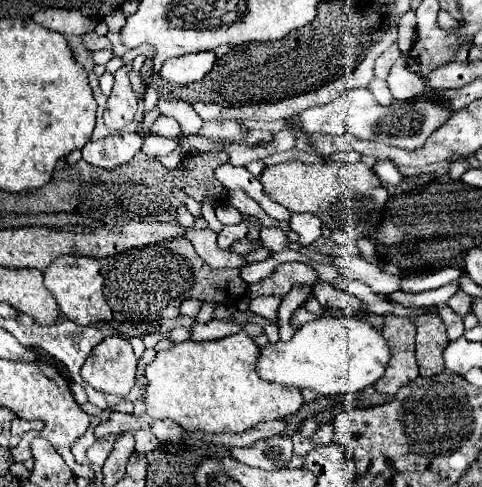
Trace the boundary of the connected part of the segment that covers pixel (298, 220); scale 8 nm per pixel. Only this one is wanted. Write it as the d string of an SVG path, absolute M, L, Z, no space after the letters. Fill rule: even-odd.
M294 215L290 217L290 227L292 231L296 231L300 235L300 243L306 247L310 245L312 241L316 241L320 237L320 219L316 215Z

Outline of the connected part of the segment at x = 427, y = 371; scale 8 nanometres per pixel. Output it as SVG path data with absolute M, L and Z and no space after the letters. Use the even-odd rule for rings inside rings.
M437 314L416 315L416 361L422 377L444 371L442 351L449 343L445 325Z

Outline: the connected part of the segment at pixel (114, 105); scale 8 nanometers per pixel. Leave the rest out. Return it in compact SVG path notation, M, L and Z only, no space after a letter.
M130 65L118 69L114 89L112 89L112 93L106 101L104 123L110 131L122 131L124 127L130 127L134 123L138 99L132 91L132 85L130 85L130 79L128 79L130 69L132 69Z

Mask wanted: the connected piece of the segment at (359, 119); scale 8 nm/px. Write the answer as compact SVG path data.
M354 89L344 95L340 95L336 101L322 105L322 107L310 107L306 111L300 111L294 119L302 133L326 133L326 135L344 135L350 133L358 139L366 141L380 141L392 147L400 147L406 151L418 151L430 133L442 125L442 121L450 119L448 107L434 103L428 99L414 99L414 101L394 101L390 107L382 107L372 97L370 89Z

